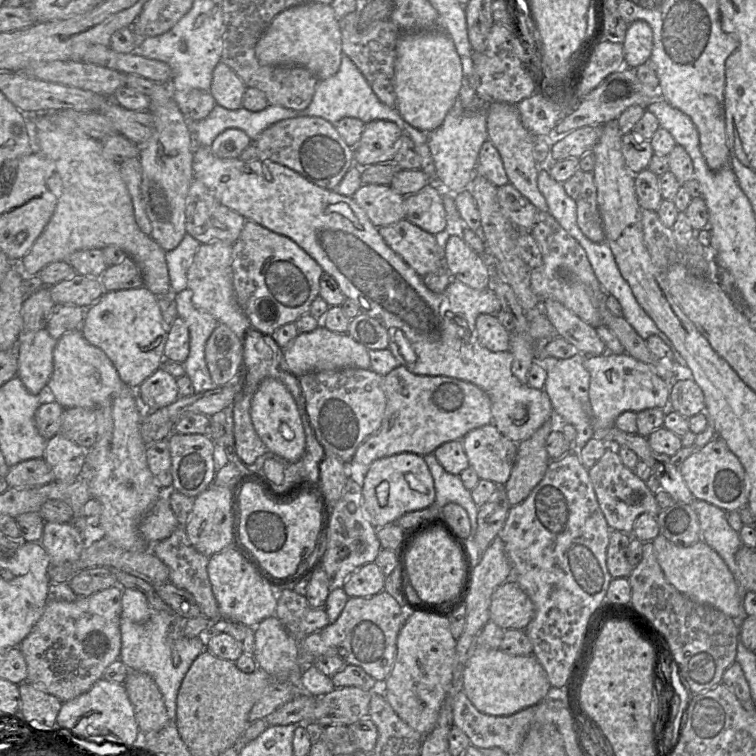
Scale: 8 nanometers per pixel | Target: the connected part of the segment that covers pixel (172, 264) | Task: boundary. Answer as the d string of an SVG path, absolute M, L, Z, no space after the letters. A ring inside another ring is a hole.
M185 234L179 245L165 253L171 290L179 293L187 288L187 272L201 243Z

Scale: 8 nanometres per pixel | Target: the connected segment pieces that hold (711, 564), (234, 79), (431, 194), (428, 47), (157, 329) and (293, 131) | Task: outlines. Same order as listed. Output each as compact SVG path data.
M658 534L652 541L657 562L667 581L689 599L709 605L731 618L744 614L739 595L739 586L719 554L703 540L688 547L678 547Z
M220 60L212 74L209 92L216 104L228 109L236 110L242 107L245 84L236 73Z
M429 183L419 192L405 196L404 209L405 219L432 235L446 228L442 188L437 183Z
M444 31L401 32L396 45L394 91L396 109L414 128L432 132L439 128L455 104L463 84L460 57Z
M145 286L105 292L85 310L80 331L90 344L108 356L120 379L131 388L137 389L162 366L168 333L164 329L157 297Z
M318 117L281 120L266 128L252 142L258 150L258 157L286 166L327 190L334 190L354 165L353 148L344 142L332 123Z

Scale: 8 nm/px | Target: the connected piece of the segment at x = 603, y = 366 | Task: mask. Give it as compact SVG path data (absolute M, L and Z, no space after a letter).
M605 353L586 356L583 365L590 374L589 401L593 417L602 427L613 427L616 418L625 411L638 413L651 408L668 409L670 382L630 355Z

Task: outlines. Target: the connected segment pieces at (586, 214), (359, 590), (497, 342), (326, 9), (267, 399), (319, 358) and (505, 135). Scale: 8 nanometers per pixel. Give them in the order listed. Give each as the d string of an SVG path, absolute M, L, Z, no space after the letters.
M578 168L574 175L563 183L563 187L576 203L577 224L583 234L592 242L603 242L605 233L597 204L593 172L584 172Z
M375 563L357 569L344 583L343 589L349 598L373 596L384 590L386 576Z
M481 314L476 318L476 333L479 343L491 352L510 349L510 335L494 314Z
M303 3L277 14L255 45L255 56L265 66L301 66L318 80L335 75L341 64L342 45L339 18L331 5Z
M274 377L261 381L254 393L250 416L254 429L267 449L289 462L296 462L305 452L306 437L296 402L285 385Z
M323 325L307 333L298 333L290 345L283 349L286 369L296 377L312 371L331 371L346 367L370 369L369 352L348 333L330 331Z
M487 103L488 139L492 141L503 161L504 169L511 183L540 212L548 212L547 202L538 187L540 165L533 155L534 136L522 124L516 105L508 103Z

